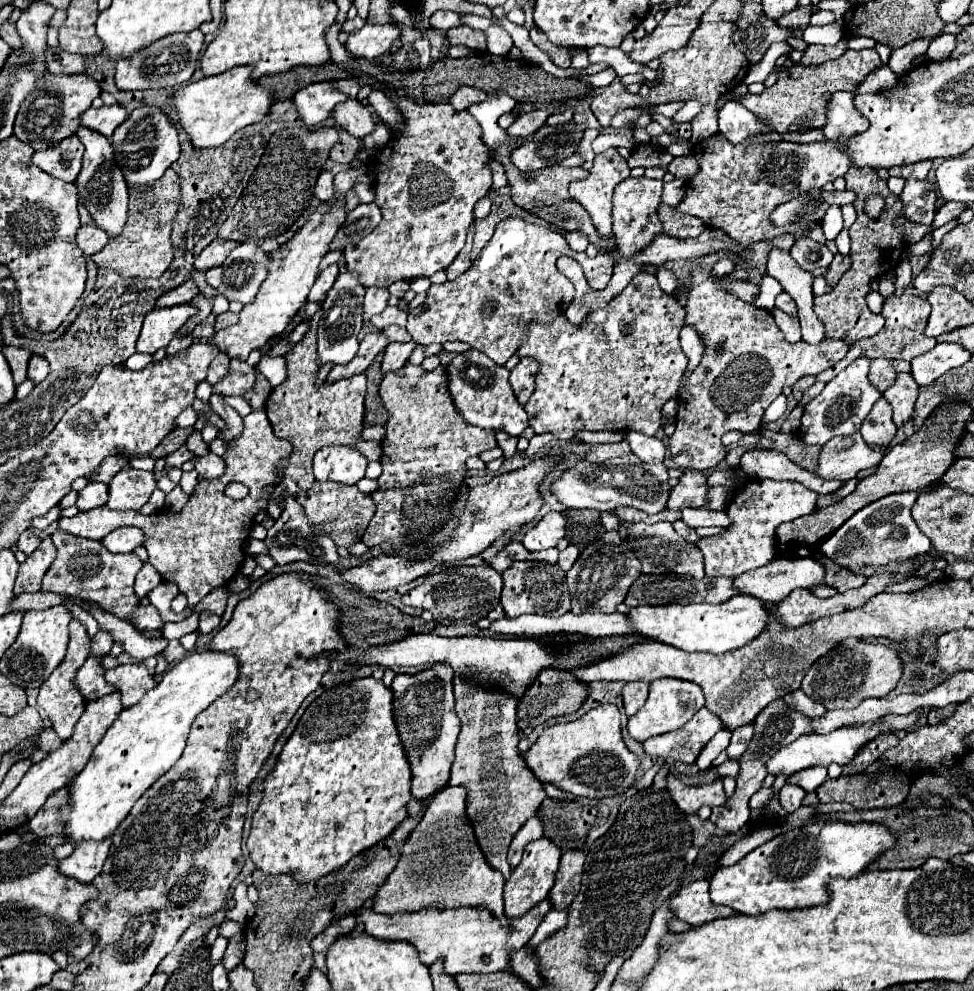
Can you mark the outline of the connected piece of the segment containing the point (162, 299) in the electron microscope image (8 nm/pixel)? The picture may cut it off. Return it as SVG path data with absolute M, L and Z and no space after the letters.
M187 280L183 284L179 284L177 288L161 294L155 302L157 308L165 308L165 306L177 306L177 304L187 304L191 300L191 296L195 296L199 292L199 288L195 286L193 280Z

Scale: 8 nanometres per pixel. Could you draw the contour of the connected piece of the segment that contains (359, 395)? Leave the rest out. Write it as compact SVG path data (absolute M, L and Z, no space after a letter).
M317 312L309 320L309 330L303 336L301 342L297 342L287 354L285 354L285 364L287 364L287 380L283 384L273 388L265 412L267 418L273 426L273 432L277 438L291 440L293 452L279 464L279 472L283 478L291 478L297 482L301 490L311 488L315 482L313 472L311 472L311 462L313 454L321 450L323 446L348 445L355 446L361 450L361 454L373 462L379 460L381 448L379 442L363 442L361 440L361 430L363 430L363 400L365 400L365 376L353 376L335 384L323 384L321 388L315 388L315 328L319 322L321 312Z

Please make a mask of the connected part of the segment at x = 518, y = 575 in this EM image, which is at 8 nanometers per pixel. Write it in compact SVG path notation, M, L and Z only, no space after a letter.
M513 562L503 576L501 606L507 616L515 618L521 614L545 614L545 616L563 616L569 612L569 592L565 584L565 572L557 564L549 562Z

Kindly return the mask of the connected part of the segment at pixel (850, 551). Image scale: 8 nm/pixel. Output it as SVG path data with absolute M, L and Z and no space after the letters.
M901 492L867 504L865 508L855 512L839 530L827 536L823 544L819 544L819 554L829 558L833 564L839 564L841 568L857 568L867 564L889 564L893 560L905 560L929 552L931 542L921 534L915 520L911 518L911 506L915 504L915 500L915 492Z

